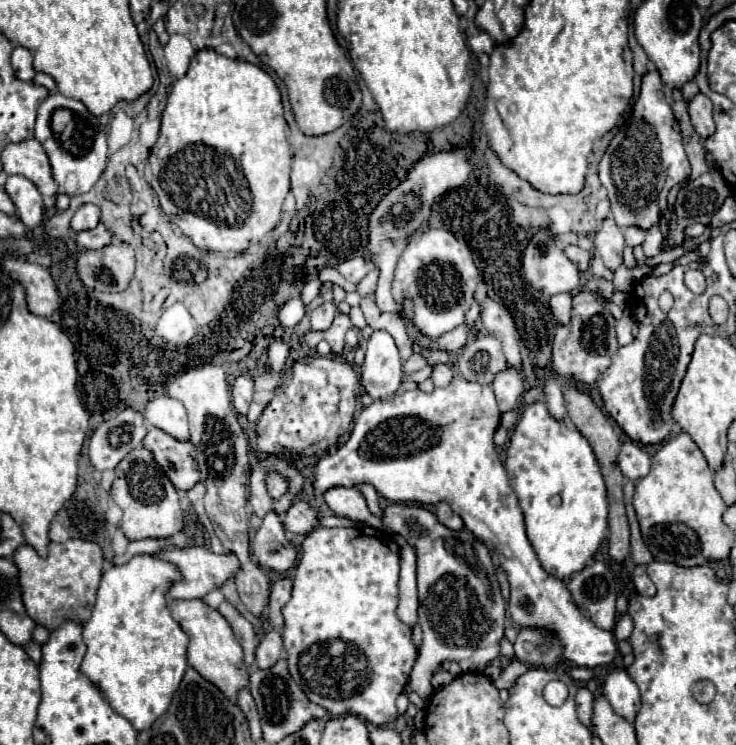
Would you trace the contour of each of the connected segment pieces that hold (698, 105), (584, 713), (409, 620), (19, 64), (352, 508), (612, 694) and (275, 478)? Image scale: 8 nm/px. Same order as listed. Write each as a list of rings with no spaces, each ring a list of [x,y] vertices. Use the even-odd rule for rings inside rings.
[[[697,94],[689,102],[689,118],[695,128],[695,132],[705,140],[715,132],[715,122],[713,122],[713,104],[705,94]]]
[[[583,686],[583,688],[579,688],[579,692],[577,692],[577,698],[575,698],[575,700],[577,700],[577,714],[579,714],[579,722],[581,722],[583,726],[591,728],[595,694]]]
[[[405,544],[401,548],[401,580],[399,580],[399,608],[401,622],[415,626],[417,622],[417,556],[415,550]]]
[[[17,46],[11,54],[11,66],[15,70],[15,76],[23,82],[31,82],[33,76],[35,76],[35,70],[33,70],[33,54],[23,48],[23,46]]]
[[[333,486],[323,494],[323,498],[337,516],[345,516],[351,520],[363,520],[373,528],[381,526],[381,520],[369,512],[363,494],[355,486]]]
[[[613,670],[611,674],[607,674],[603,682],[603,696],[617,716],[625,718],[627,722],[635,720],[641,708],[639,688],[625,670]]]
[[[269,470],[265,474],[265,484],[269,488],[269,496],[273,496],[273,498],[281,498],[287,492],[287,488],[289,488],[287,478],[283,474],[275,472],[275,470]]]

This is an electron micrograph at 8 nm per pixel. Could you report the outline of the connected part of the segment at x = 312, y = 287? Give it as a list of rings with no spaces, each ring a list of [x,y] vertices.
[[[318,279],[307,281],[301,292],[301,300],[307,305],[310,304],[318,295],[321,285],[322,282]]]

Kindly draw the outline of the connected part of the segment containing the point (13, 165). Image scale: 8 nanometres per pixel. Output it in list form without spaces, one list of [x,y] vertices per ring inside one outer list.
[[[35,138],[7,144],[3,148],[1,160],[3,160],[3,170],[7,174],[21,174],[37,186],[39,194],[43,196],[45,208],[55,206],[57,184],[53,184],[53,172],[49,168],[45,150]]]

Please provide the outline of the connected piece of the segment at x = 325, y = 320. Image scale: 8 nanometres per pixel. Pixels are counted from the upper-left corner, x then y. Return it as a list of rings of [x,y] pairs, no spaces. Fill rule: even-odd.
[[[325,302],[321,306],[317,306],[315,310],[311,310],[309,320],[311,320],[311,330],[313,332],[323,332],[331,326],[333,318],[337,316],[337,306],[335,302]]]

